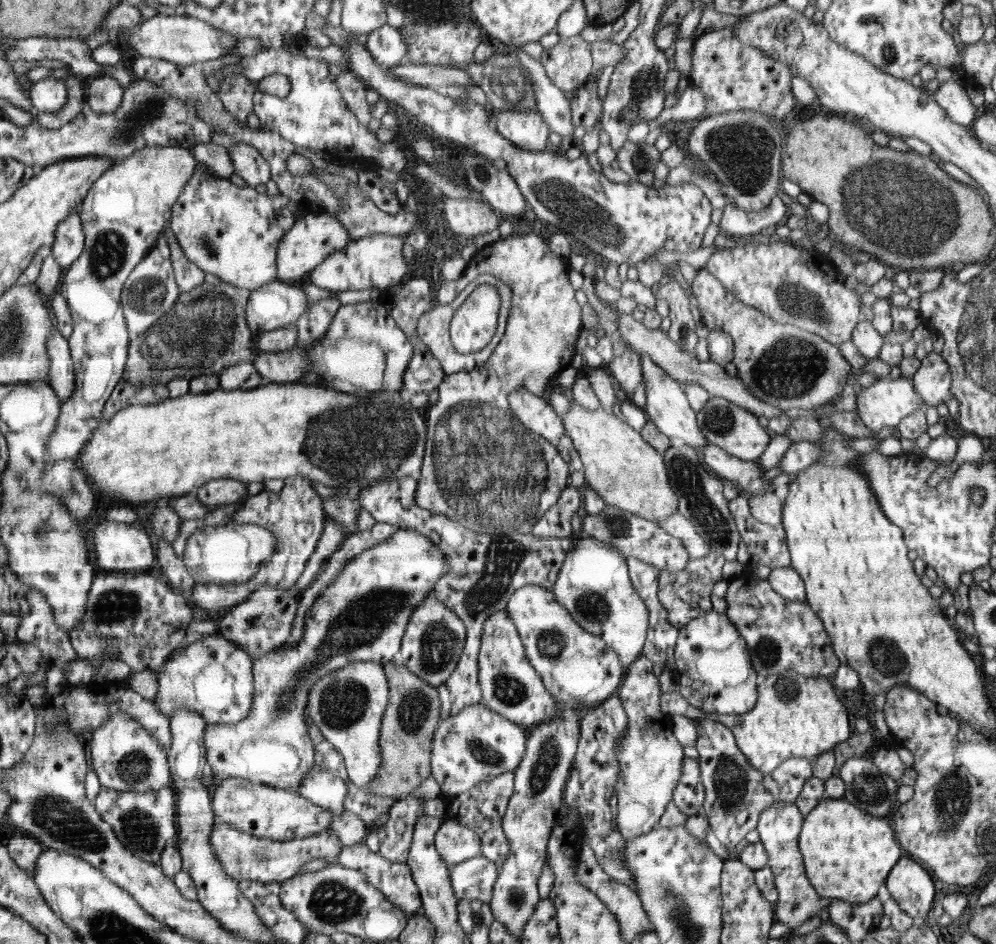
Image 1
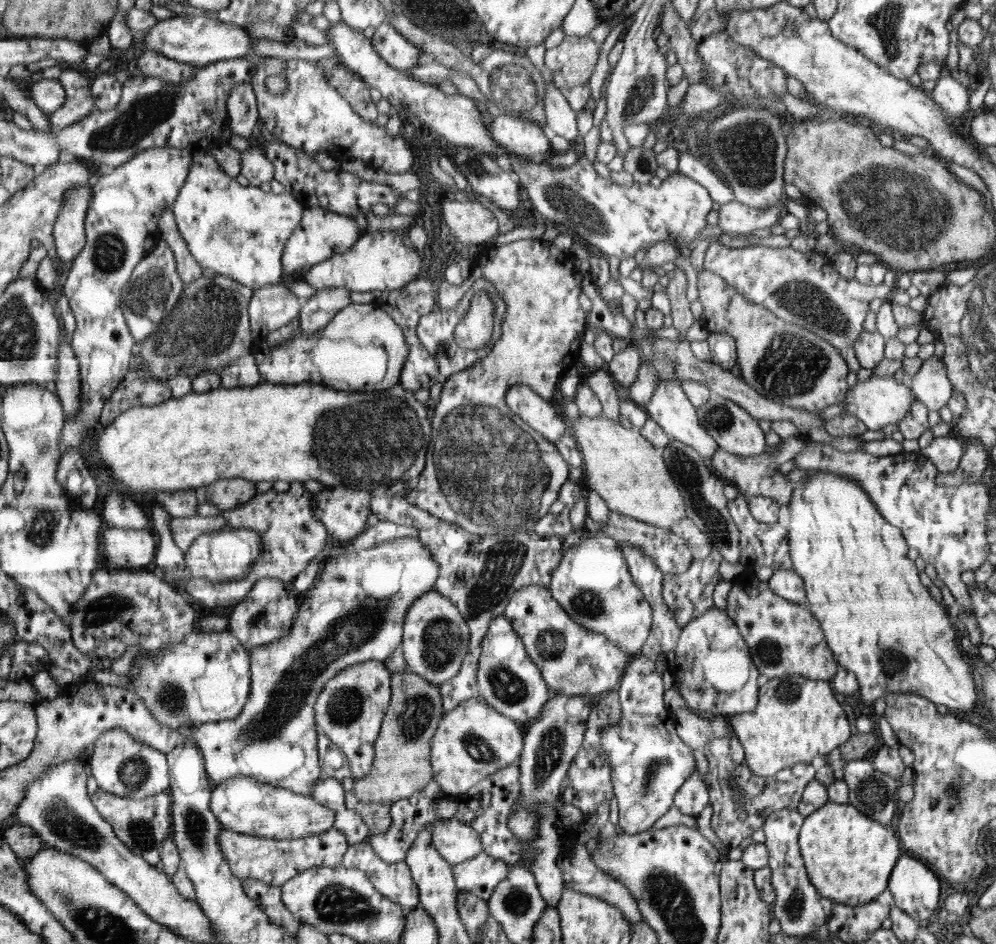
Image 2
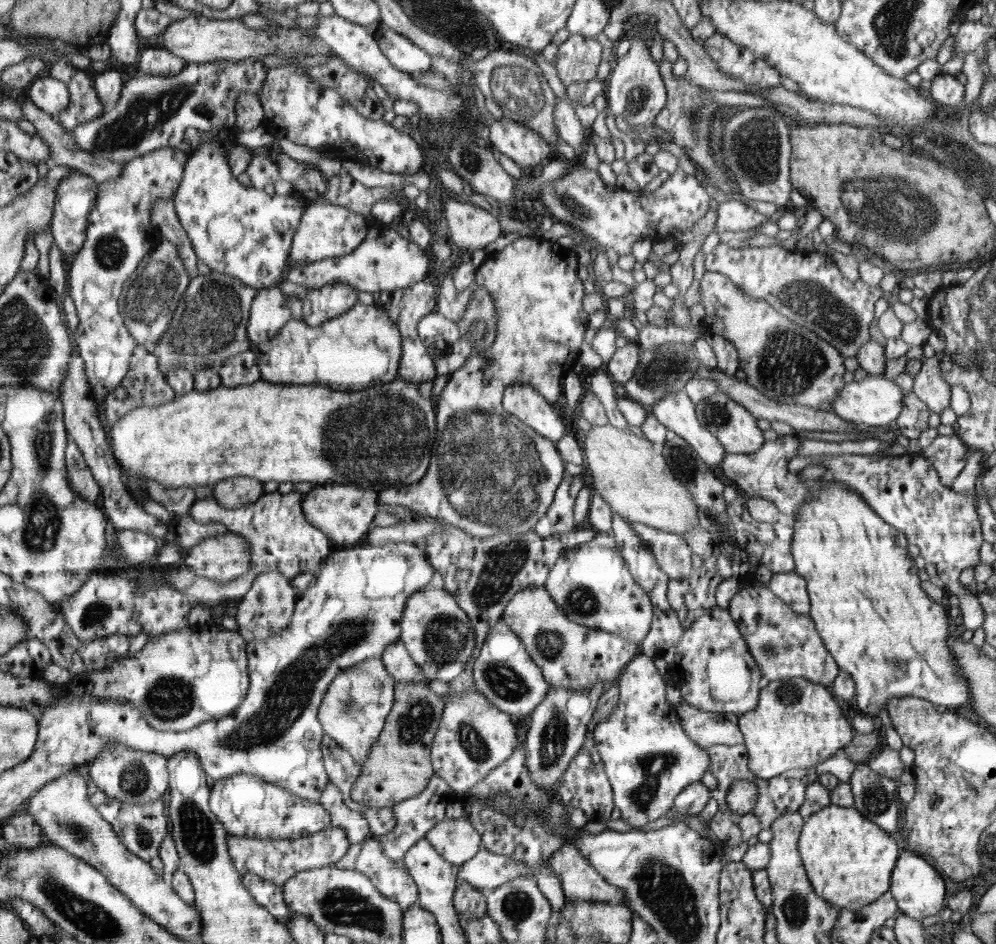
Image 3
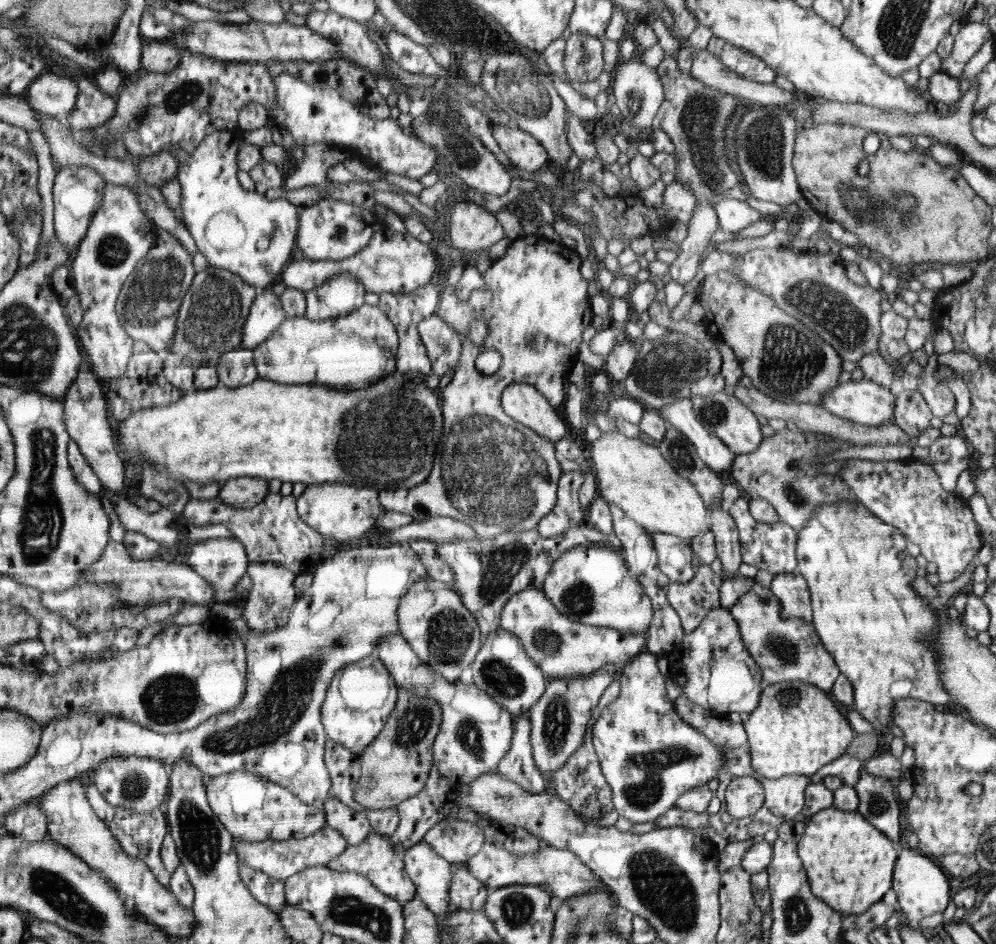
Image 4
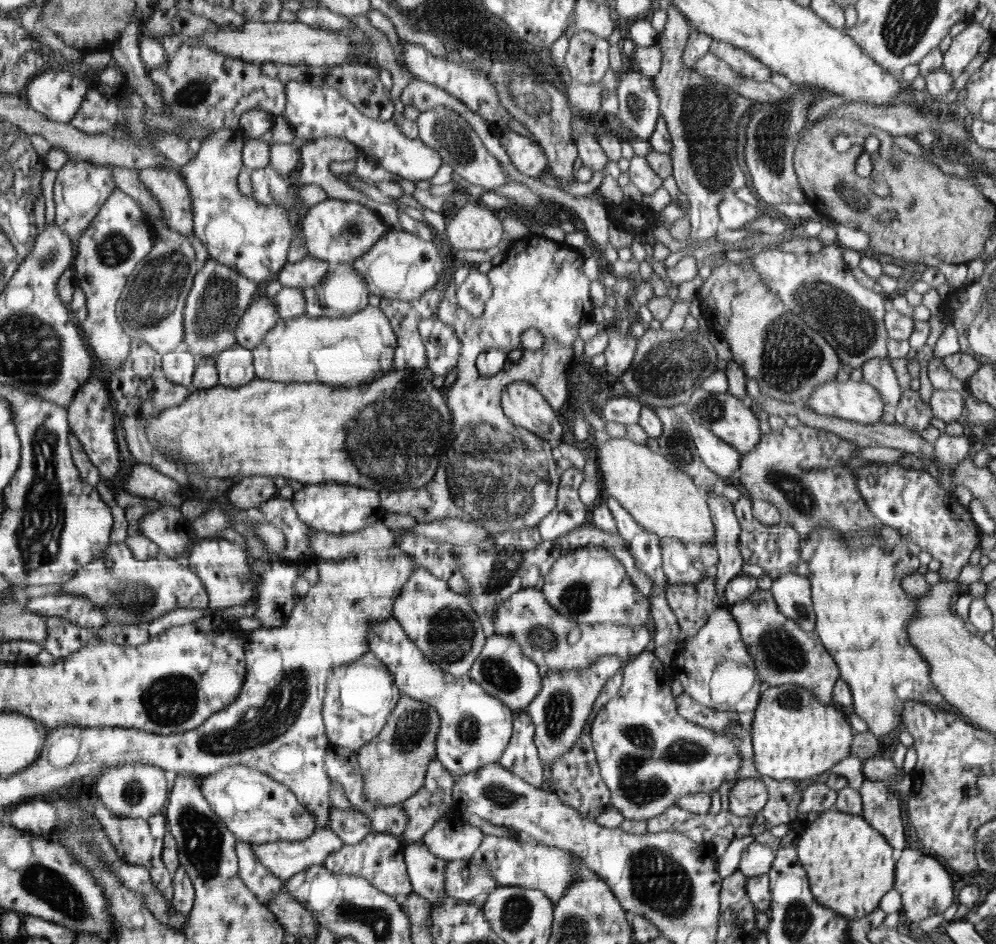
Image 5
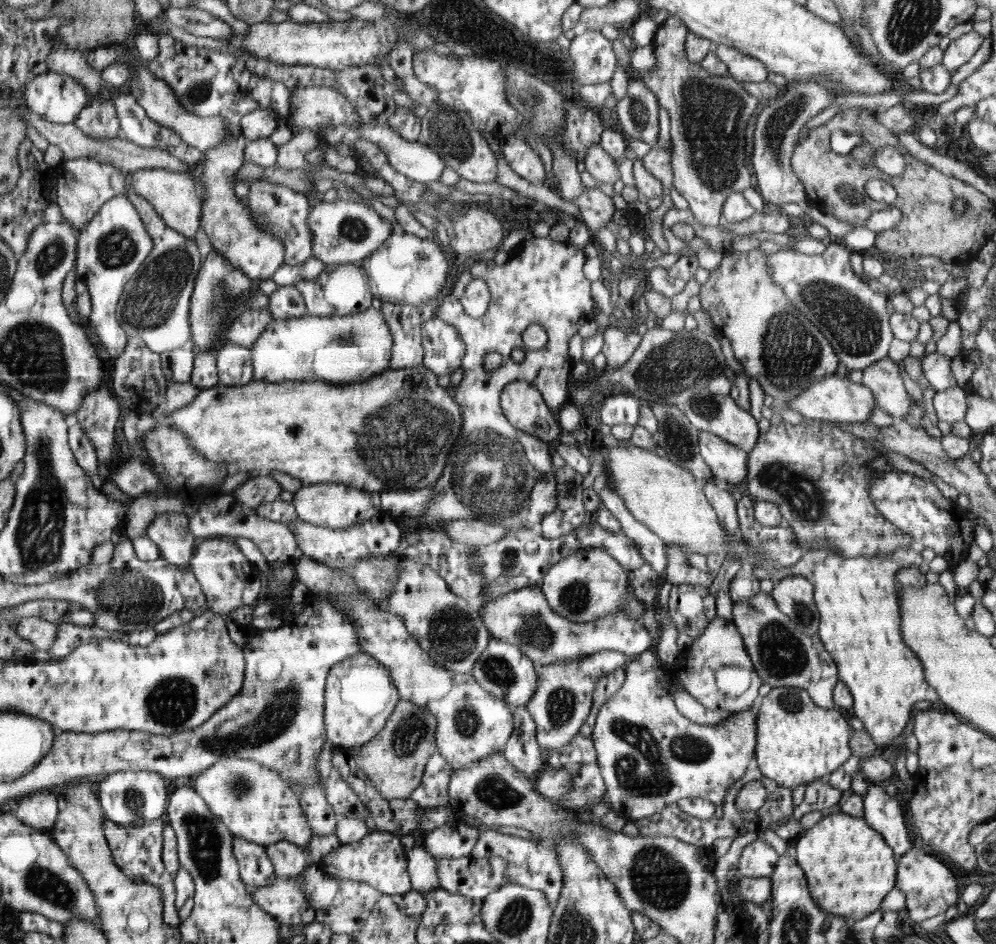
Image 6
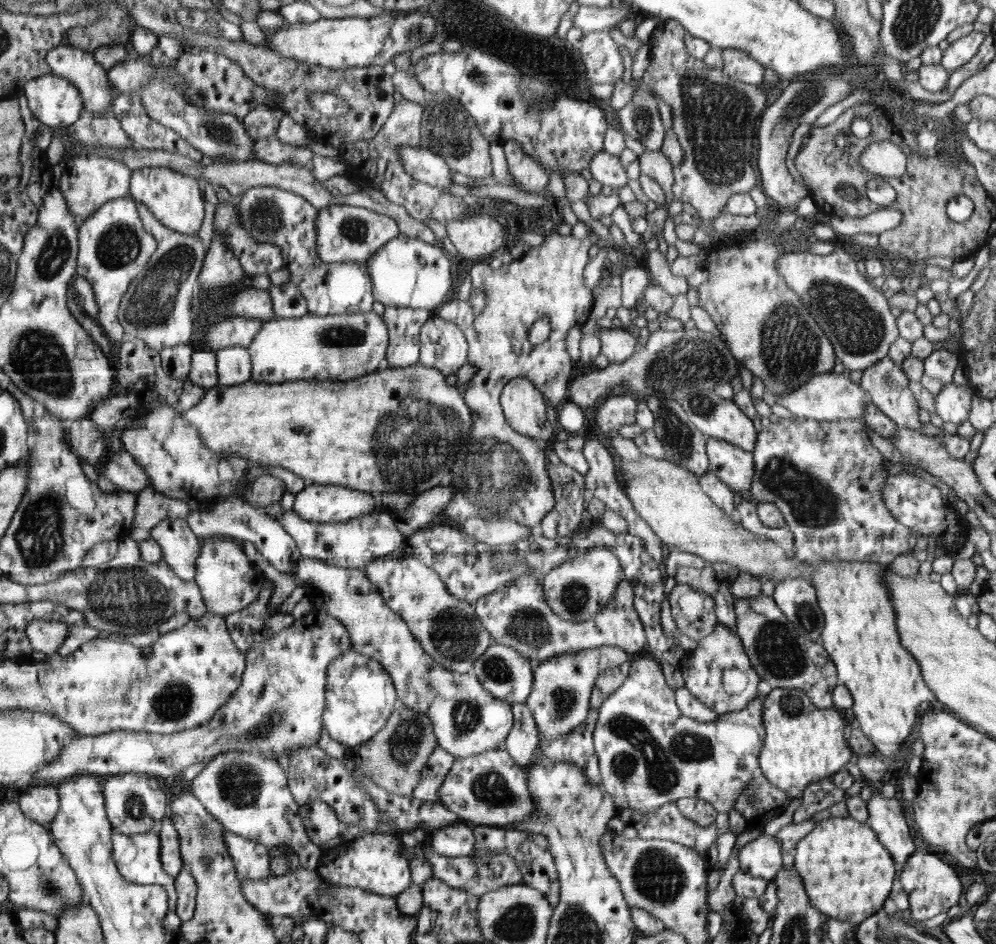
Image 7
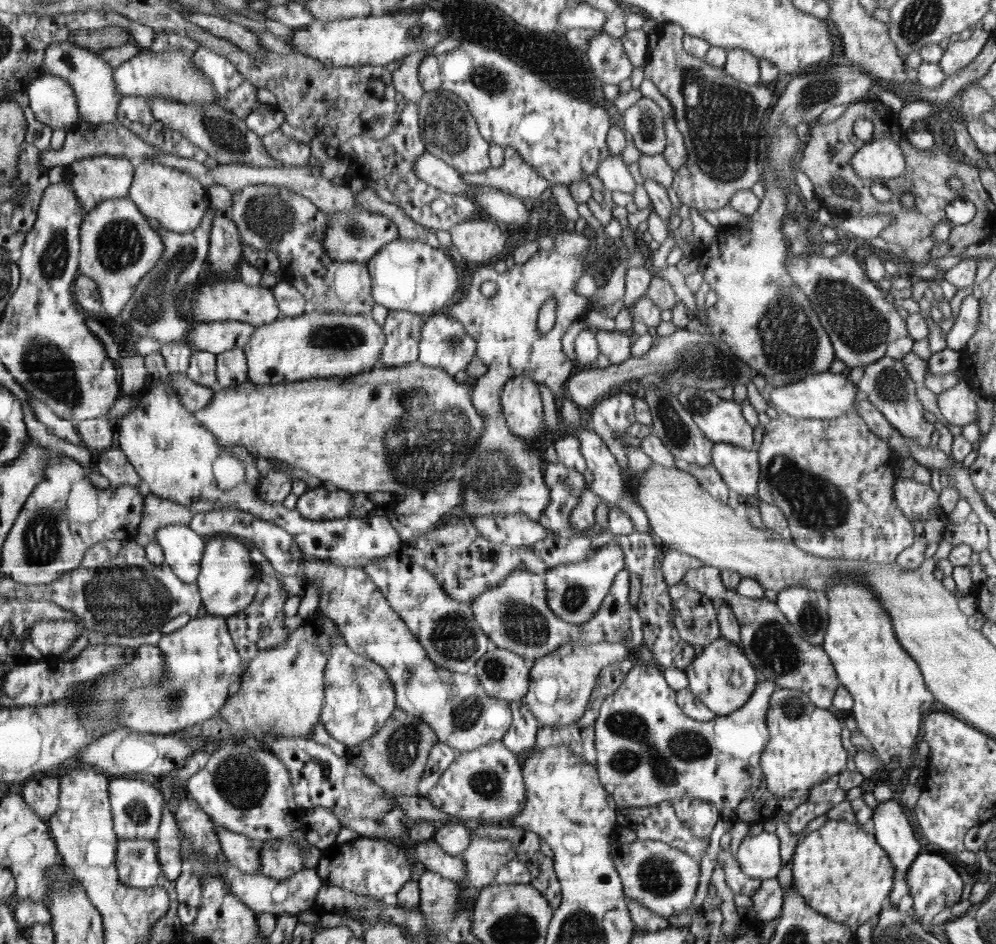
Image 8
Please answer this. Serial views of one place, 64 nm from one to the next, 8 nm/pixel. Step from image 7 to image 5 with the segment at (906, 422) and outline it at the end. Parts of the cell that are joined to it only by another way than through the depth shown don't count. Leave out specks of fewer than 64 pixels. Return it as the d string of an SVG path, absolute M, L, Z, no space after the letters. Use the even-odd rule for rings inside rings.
M887 357L871 358L861 366L862 381L871 384L881 392L887 410L895 410L903 389L898 384L894 369Z

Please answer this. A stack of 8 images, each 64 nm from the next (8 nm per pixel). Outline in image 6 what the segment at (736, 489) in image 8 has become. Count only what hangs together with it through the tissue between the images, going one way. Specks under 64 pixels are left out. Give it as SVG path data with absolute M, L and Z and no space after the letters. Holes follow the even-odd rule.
M700 431L698 443L700 443L700 455L708 464L715 479L726 480L731 488L746 480L748 474L746 464L750 454L714 436L712 432Z

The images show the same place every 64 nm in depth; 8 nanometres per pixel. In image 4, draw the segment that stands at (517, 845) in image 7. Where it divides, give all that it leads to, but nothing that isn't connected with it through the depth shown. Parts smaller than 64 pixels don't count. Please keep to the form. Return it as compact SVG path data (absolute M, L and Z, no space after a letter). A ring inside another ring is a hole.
M486 841L483 843L482 850L472 859L468 859L466 863L469 872L485 884L489 892L500 887L522 883L536 885L550 892L557 902L561 902L575 894L588 894L593 888L609 889L602 879L580 860L577 854L571 850L557 849L548 845L543 845L538 852L532 854L514 854L503 846L496 846Z

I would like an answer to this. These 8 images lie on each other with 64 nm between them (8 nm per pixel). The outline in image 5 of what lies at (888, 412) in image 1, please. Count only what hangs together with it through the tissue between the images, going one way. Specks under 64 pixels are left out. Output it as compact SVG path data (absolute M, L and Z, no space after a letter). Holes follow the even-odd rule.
M834 379L830 382L819 384L807 400L802 403L815 410L818 414L860 422L862 425L880 422L887 410L881 392L878 392L877 388L864 381L852 381L851 379L846 382L839 382Z

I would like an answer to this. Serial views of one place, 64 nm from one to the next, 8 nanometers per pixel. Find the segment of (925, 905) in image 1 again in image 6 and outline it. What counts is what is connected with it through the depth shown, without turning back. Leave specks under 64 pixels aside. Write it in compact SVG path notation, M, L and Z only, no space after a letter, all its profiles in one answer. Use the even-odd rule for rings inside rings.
M916 848L910 849L899 858L895 886L904 894L908 914L916 924L946 913L950 907L958 904L960 898L958 882L950 868L944 866L934 854L926 856L920 854Z

